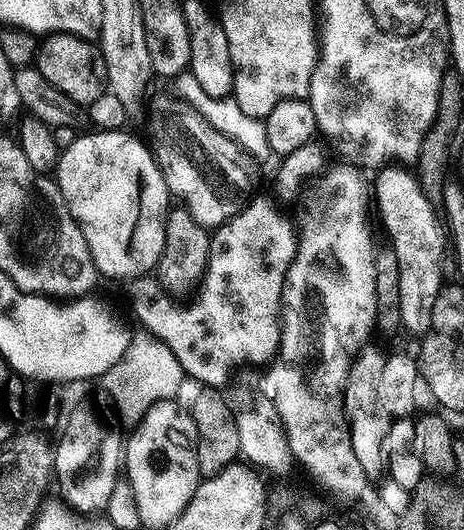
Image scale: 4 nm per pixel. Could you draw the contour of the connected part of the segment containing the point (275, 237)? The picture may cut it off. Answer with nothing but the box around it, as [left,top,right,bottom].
[127,195,297,389]

